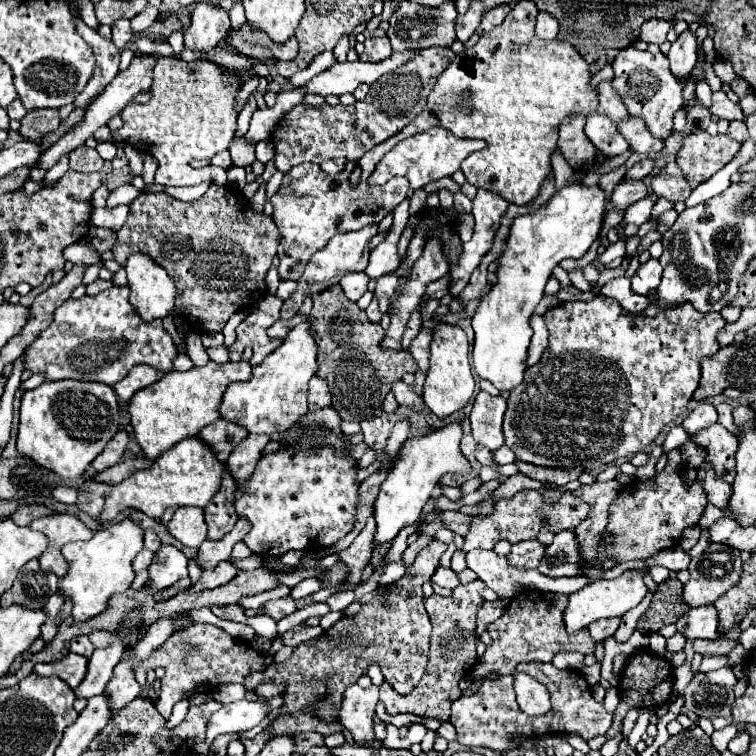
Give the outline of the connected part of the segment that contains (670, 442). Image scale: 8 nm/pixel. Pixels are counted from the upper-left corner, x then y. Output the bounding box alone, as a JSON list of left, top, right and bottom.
[662,426,688,452]

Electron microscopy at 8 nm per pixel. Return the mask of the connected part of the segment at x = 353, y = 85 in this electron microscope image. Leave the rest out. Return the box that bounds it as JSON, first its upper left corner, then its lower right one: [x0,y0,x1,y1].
[306,50,418,96]

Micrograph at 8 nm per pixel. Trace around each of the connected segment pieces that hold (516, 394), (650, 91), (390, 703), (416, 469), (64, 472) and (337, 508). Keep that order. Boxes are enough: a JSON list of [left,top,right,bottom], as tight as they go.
[[504,294,726,472],[614,46,684,138],[380,580,486,722],[374,424,470,548],[16,380,118,482],[234,444,358,558]]

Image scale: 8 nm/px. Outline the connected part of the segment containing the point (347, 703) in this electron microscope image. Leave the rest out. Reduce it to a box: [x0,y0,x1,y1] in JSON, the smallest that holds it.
[340,684,379,744]

